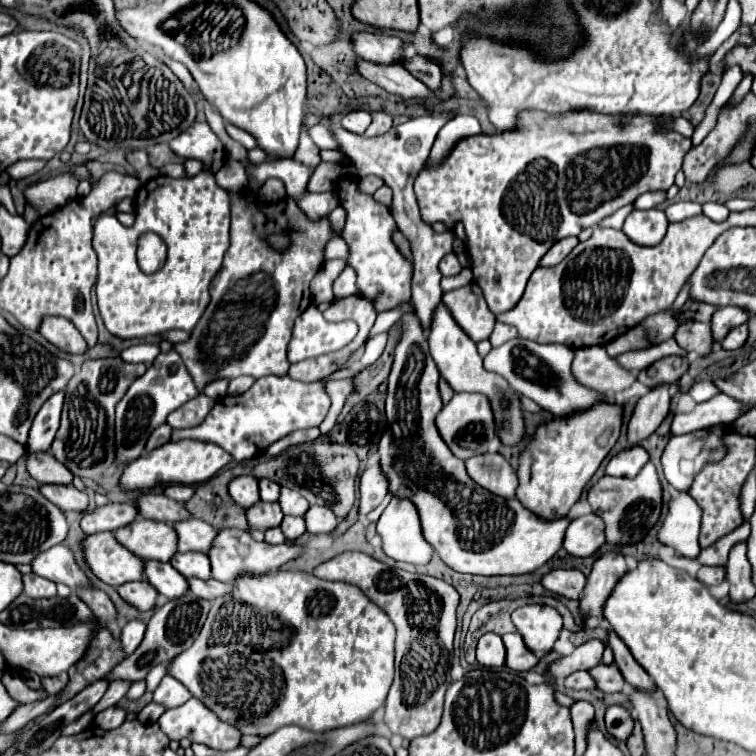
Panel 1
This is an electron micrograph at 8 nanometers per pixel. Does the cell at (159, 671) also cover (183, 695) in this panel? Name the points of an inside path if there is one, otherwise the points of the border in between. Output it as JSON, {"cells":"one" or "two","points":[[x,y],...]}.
{"cells":"two","points":[[153,693],[162,681],[162,678],[167,675]]}

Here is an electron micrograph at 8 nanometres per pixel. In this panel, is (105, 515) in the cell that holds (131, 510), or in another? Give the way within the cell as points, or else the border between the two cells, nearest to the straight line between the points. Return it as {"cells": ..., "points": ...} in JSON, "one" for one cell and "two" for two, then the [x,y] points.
{"cells":"one","points":[[117,518]]}

